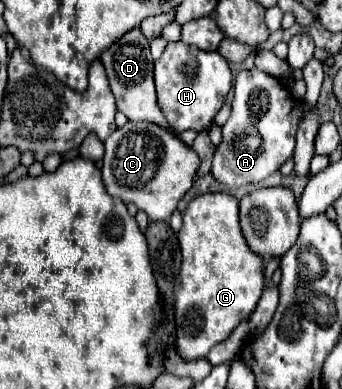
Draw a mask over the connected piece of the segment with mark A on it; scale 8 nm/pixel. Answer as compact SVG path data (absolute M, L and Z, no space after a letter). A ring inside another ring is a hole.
M258 68L242 70L234 82L232 114L222 126L222 142L216 146L212 160L212 176L228 188L256 184L274 174L286 160L292 158L294 138L300 120L314 110L308 102L296 102L290 90L274 76ZM256 134L260 140L232 140L238 136Z

